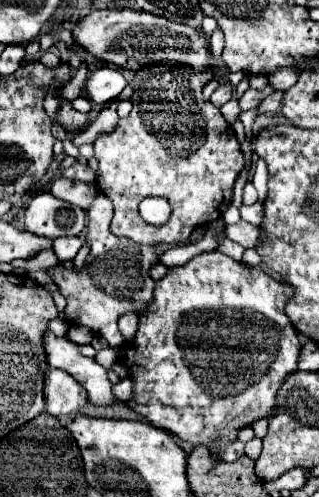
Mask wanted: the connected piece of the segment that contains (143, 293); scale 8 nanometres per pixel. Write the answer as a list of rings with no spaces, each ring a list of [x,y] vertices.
[[[98,192],[92,208],[88,208],[88,232],[86,240],[90,244],[90,254],[86,260],[88,270],[76,274],[74,270],[66,270],[62,266],[52,268],[54,282],[60,286],[60,294],[66,298],[66,316],[74,324],[88,326],[94,334],[100,334],[108,340],[110,346],[122,344],[122,334],[118,330],[120,316],[134,312],[144,314],[146,308],[152,304],[154,296],[154,280],[150,276],[150,268],[158,262],[160,252],[158,246],[144,246],[136,244],[128,238],[112,236],[110,232],[110,214],[112,202]]]

